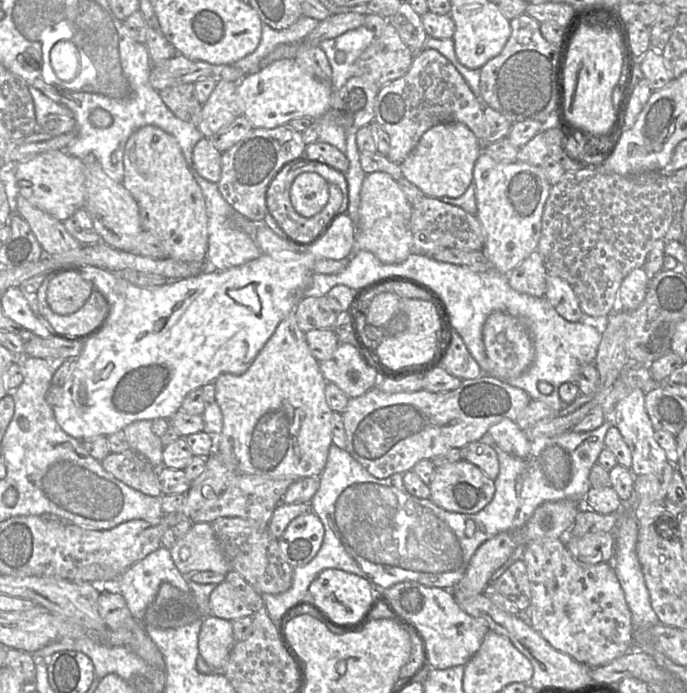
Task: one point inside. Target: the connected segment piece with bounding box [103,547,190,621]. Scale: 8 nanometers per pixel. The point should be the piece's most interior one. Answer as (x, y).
(141, 581)

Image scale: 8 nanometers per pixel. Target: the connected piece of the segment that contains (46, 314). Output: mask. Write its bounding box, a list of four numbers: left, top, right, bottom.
[37,271,105,335]

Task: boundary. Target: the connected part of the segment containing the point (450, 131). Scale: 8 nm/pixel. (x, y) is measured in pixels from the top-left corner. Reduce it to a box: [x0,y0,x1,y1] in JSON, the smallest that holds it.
[400,122,483,198]

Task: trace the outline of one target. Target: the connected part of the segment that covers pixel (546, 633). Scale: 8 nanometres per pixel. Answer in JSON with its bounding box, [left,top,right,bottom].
[518,538,633,668]

